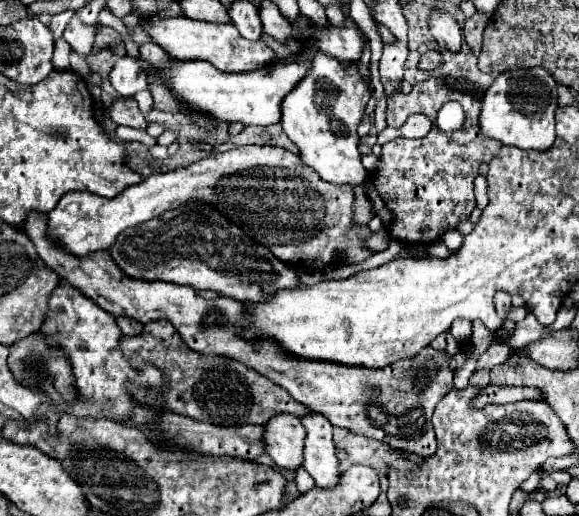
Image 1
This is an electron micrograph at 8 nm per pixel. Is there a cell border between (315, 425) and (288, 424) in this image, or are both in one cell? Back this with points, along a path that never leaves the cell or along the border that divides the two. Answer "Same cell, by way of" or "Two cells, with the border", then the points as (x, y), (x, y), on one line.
Two cells, with the border (299, 417), (299, 421), (304, 425), (304, 428), (307, 432), (303, 449), (302, 467)

